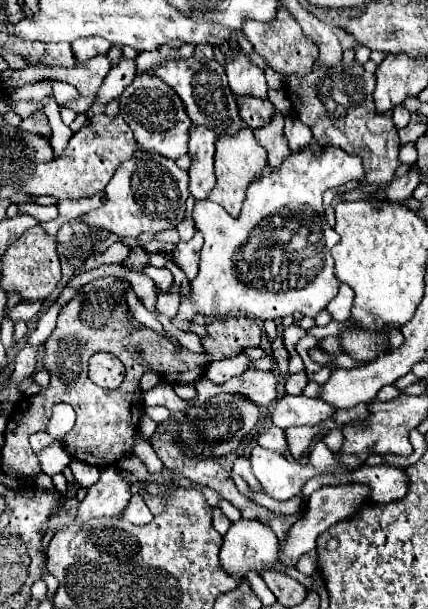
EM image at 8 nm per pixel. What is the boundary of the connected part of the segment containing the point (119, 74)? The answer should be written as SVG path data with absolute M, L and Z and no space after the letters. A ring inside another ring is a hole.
M122 58L116 66L112 66L112 70L108 72L108 76L104 78L104 84L100 86L98 96L96 96L94 104L90 106L90 110L88 110L86 114L88 114L90 118L102 114L104 108L108 106L108 102L110 102L112 98L118 98L118 96L124 92L124 88L126 88L128 84L132 84L134 76L136 76L134 60Z

